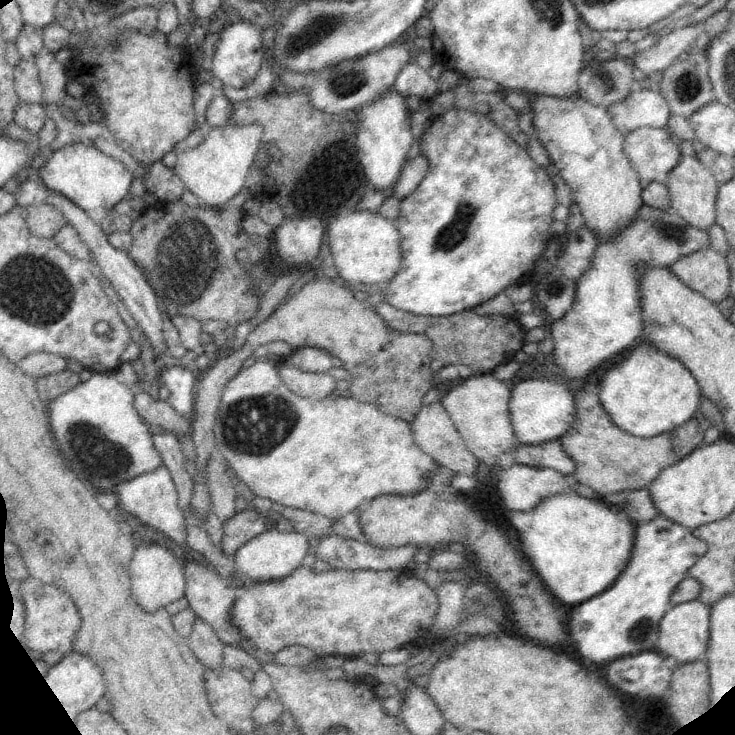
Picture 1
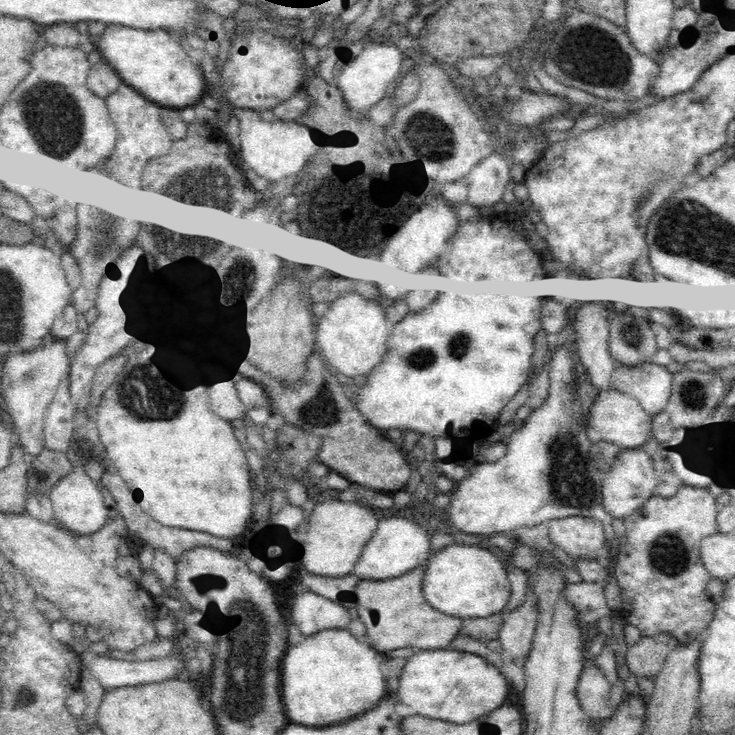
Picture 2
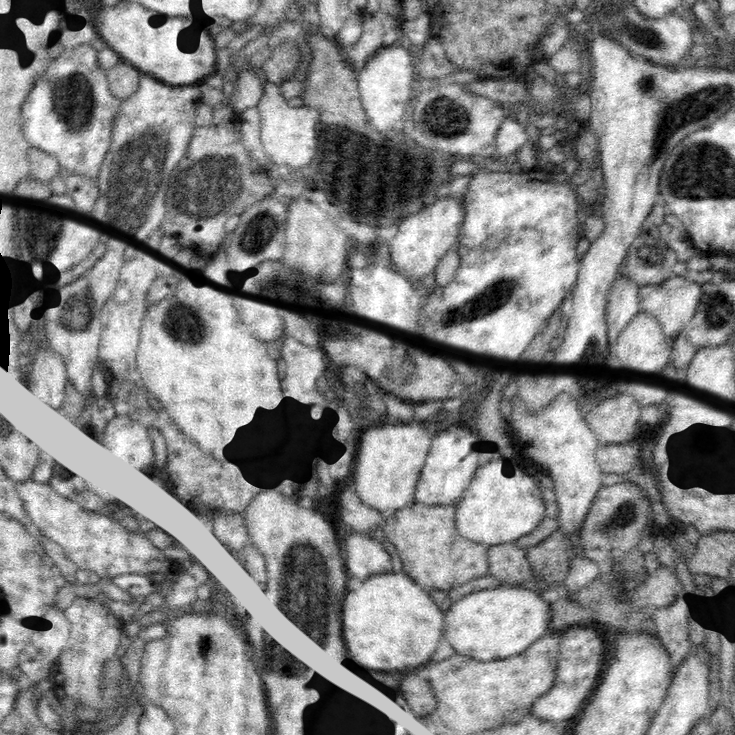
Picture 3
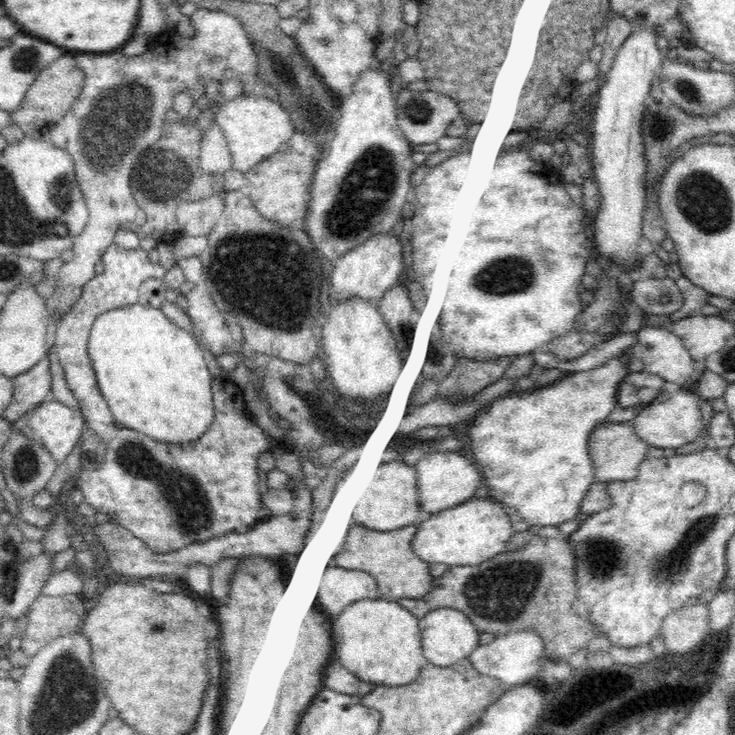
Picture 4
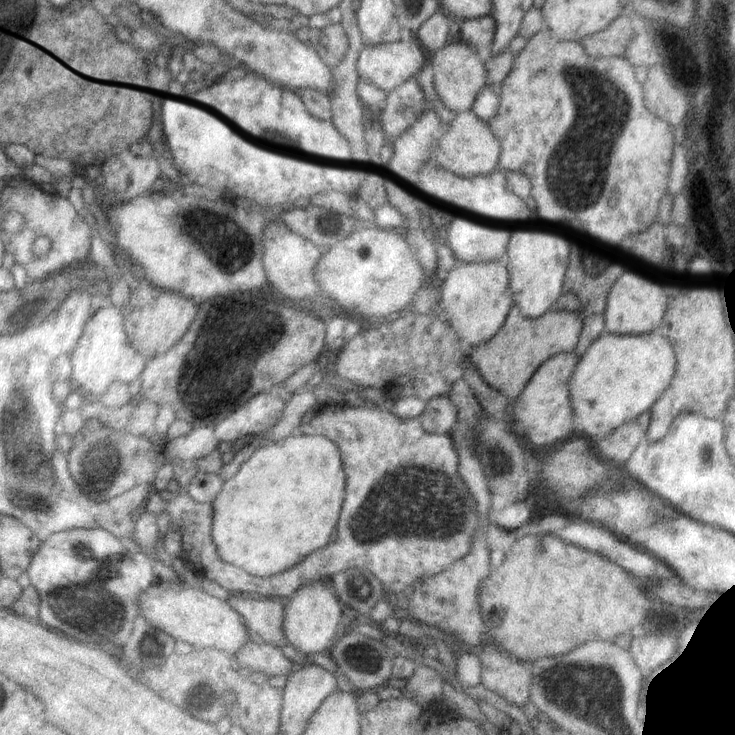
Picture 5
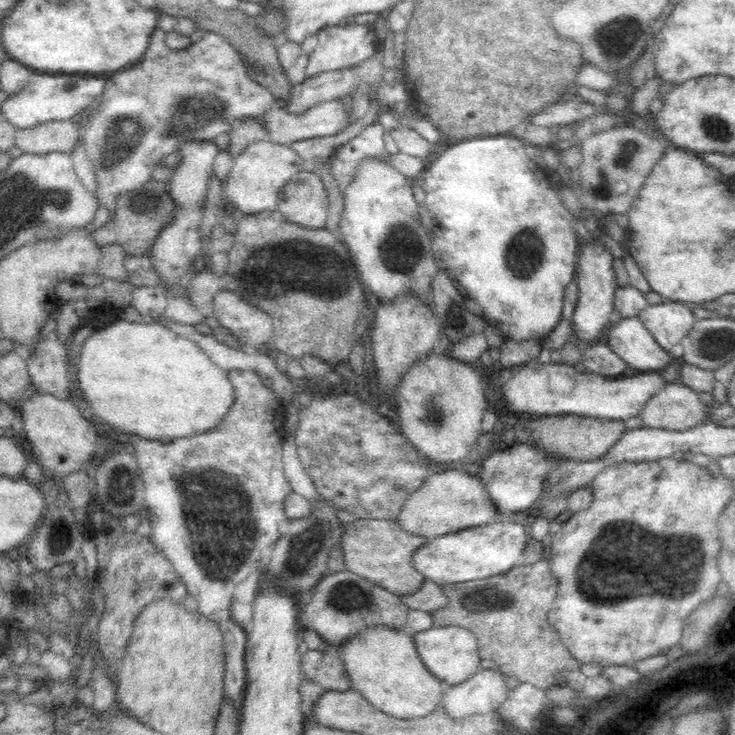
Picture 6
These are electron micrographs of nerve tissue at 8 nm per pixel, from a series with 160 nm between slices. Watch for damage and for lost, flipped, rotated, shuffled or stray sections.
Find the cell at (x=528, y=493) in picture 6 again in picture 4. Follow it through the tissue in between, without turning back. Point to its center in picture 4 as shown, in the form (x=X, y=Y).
(x=447, y=481)

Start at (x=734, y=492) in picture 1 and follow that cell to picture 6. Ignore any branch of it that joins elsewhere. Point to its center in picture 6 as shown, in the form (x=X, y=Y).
(x=450, y=653)

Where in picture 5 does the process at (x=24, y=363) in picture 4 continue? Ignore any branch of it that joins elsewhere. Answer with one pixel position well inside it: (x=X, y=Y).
(x=184, y=613)

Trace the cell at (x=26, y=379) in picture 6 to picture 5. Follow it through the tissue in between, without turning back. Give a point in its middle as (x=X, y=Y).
(x=268, y=659)

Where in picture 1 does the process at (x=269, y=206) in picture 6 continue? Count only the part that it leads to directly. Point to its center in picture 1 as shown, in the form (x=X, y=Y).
(x=215, y=171)

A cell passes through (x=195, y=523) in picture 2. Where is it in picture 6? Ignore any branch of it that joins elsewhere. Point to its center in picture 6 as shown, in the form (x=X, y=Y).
(x=142, y=380)

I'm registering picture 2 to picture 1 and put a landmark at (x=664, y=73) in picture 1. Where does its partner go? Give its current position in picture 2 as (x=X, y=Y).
(x=683, y=366)

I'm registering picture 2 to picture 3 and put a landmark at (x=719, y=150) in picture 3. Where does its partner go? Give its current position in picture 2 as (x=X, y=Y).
(x=698, y=212)

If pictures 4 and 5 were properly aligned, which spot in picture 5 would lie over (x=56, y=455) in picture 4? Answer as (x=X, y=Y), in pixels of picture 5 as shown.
(x=349, y=616)

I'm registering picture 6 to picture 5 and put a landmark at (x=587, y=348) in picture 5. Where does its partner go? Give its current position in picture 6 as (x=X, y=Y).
(x=407, y=616)

